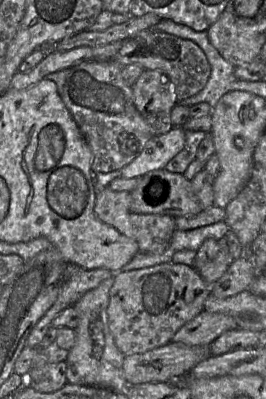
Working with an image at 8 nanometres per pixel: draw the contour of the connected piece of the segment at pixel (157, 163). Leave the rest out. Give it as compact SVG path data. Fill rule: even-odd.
M173 127L167 134L154 136L138 157L119 169L122 178L143 177L151 171L166 168L168 162L184 149L185 144L185 131L179 127Z

